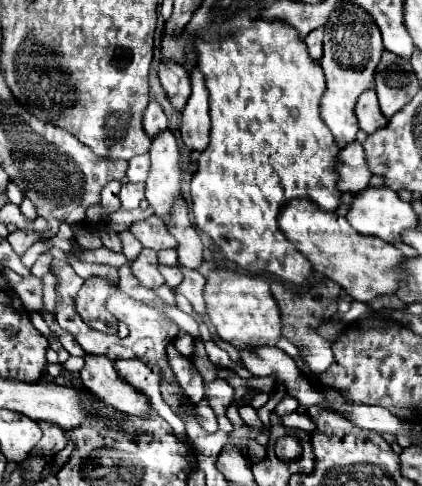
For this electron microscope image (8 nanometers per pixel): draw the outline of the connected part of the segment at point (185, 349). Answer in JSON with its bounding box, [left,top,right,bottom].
[176,329,194,357]

